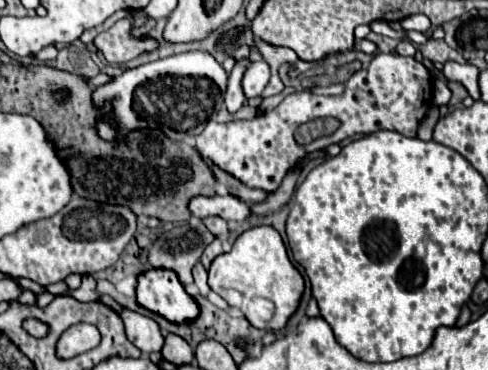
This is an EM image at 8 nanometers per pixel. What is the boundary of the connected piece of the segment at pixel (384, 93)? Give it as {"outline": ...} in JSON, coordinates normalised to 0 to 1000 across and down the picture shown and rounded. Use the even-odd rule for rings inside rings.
{"outline":[[[773,143],[752,186],[719,203],[719,214],[707,224],[703,257],[678,262],[645,257],[633,246],[605,246],[592,251],[564,295],[535,305],[523,322],[473,332],[428,327],[420,338],[420,354],[404,370],[404,397],[424,430],[486,478],[494,495],[539,516],[564,516],[576,500],[584,468],[629,414],[666,403],[727,359],[768,359],[793,349],[814,354],[830,370],[850,370],[859,327],[879,295],[879,273],[883,203],[859,165],[850,165],[846,154]],[[654,316],[691,316],[699,327],[686,365],[674,365],[678,376],[662,370],[662,386],[654,386],[650,376],[637,392],[609,392],[600,370],[605,349]]]}

